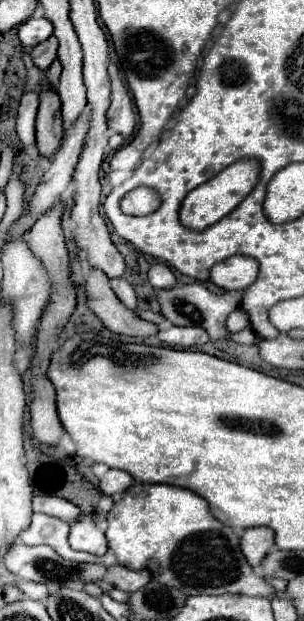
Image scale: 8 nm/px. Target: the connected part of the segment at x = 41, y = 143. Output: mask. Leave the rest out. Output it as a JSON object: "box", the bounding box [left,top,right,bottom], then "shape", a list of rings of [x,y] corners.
{"box":[37,84,63,158],"shape":[[[45,84],[39,96],[39,112],[37,112],[37,146],[45,158],[51,158],[61,144],[63,138],[63,122],[61,122],[61,100],[59,94]]]}

